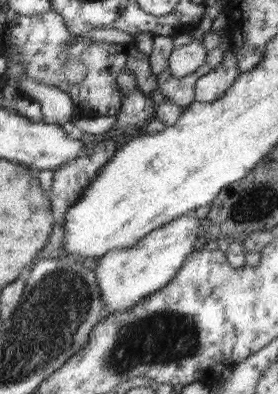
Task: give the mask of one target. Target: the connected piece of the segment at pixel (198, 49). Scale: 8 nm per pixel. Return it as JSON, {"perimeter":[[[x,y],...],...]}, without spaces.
{"perimeter":[[[192,42],[171,49],[169,71],[176,77],[185,77],[206,64],[207,50],[202,43]]]}

